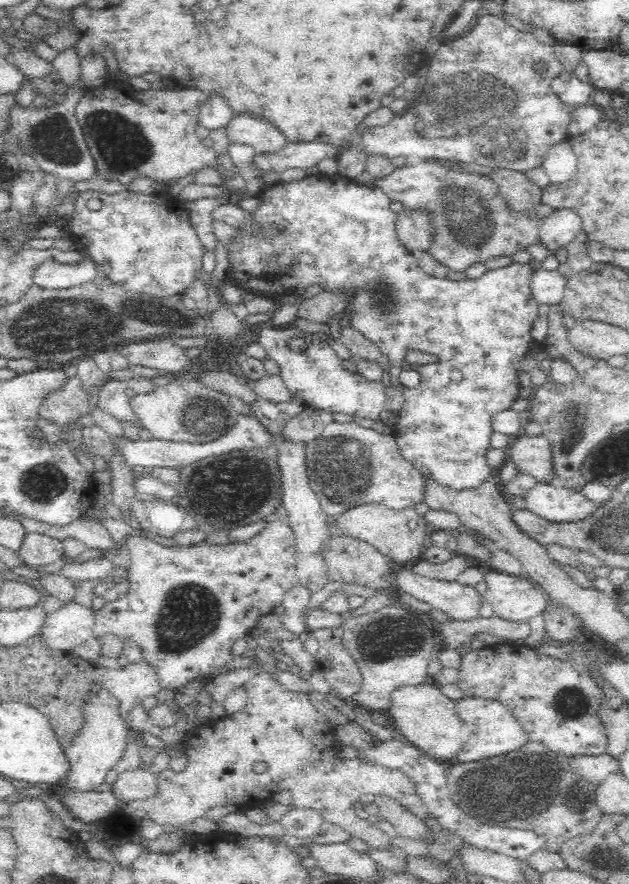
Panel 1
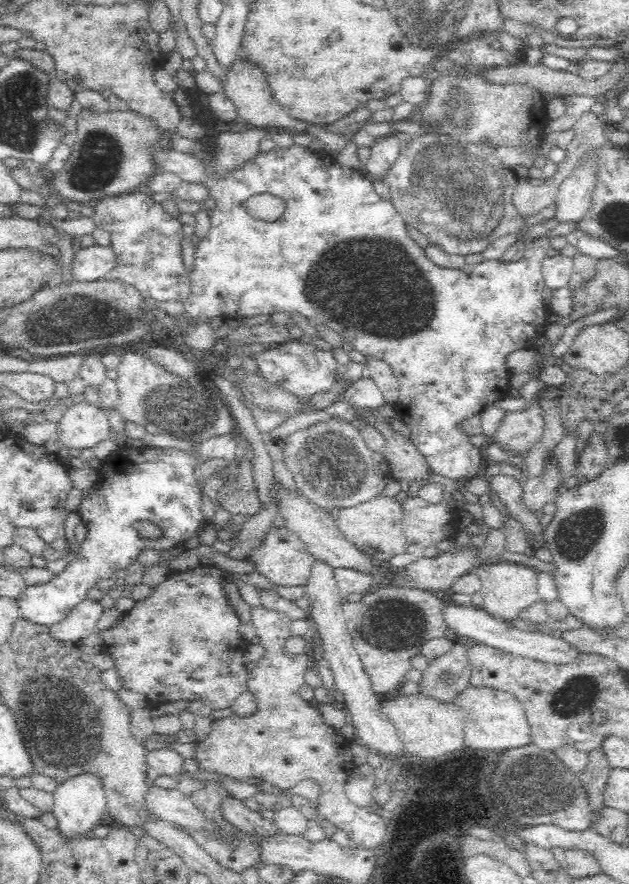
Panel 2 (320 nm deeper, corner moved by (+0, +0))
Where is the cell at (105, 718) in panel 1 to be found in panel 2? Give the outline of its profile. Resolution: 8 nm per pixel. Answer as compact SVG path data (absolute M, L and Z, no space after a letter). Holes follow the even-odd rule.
M82 771L80 774L70 775L59 782L53 791L53 815L58 820L58 828L64 835L89 835L92 829L99 825L100 818L107 810L107 797L100 776L92 771Z

